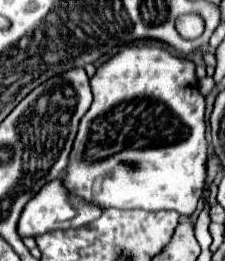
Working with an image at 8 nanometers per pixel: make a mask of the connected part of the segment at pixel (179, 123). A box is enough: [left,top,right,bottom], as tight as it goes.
[61,42,207,216]

